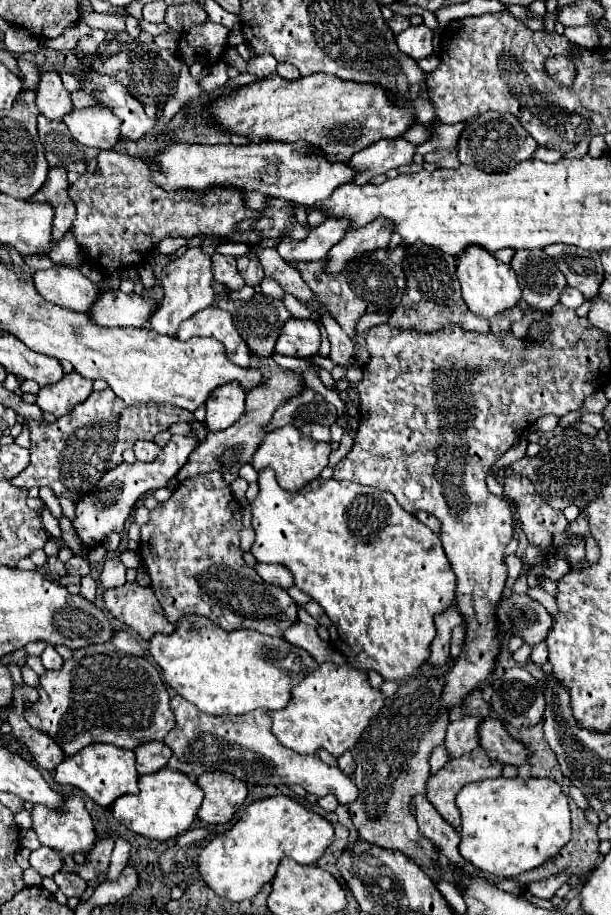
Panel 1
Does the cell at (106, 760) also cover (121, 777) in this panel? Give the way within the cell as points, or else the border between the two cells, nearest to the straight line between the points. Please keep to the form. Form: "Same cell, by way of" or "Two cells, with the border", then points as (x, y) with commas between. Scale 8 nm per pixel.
Same cell, by way of (109, 773)

